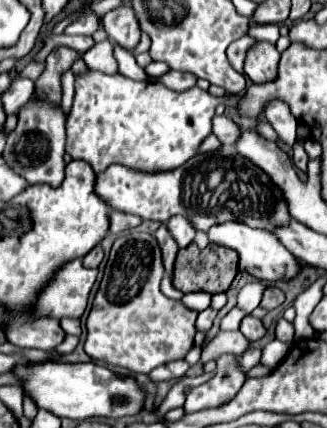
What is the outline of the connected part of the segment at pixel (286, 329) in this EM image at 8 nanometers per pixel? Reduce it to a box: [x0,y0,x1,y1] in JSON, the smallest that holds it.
[275,318,293,342]

